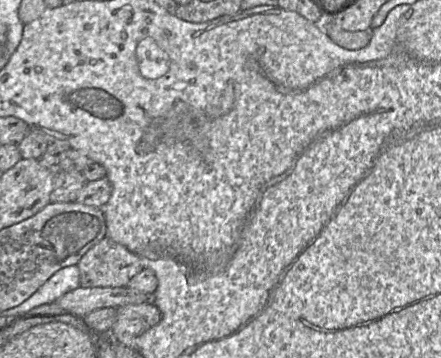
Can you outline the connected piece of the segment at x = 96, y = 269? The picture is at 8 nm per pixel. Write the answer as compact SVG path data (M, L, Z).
M108 236L91 247L77 263L80 287L127 286L144 267L138 255Z

